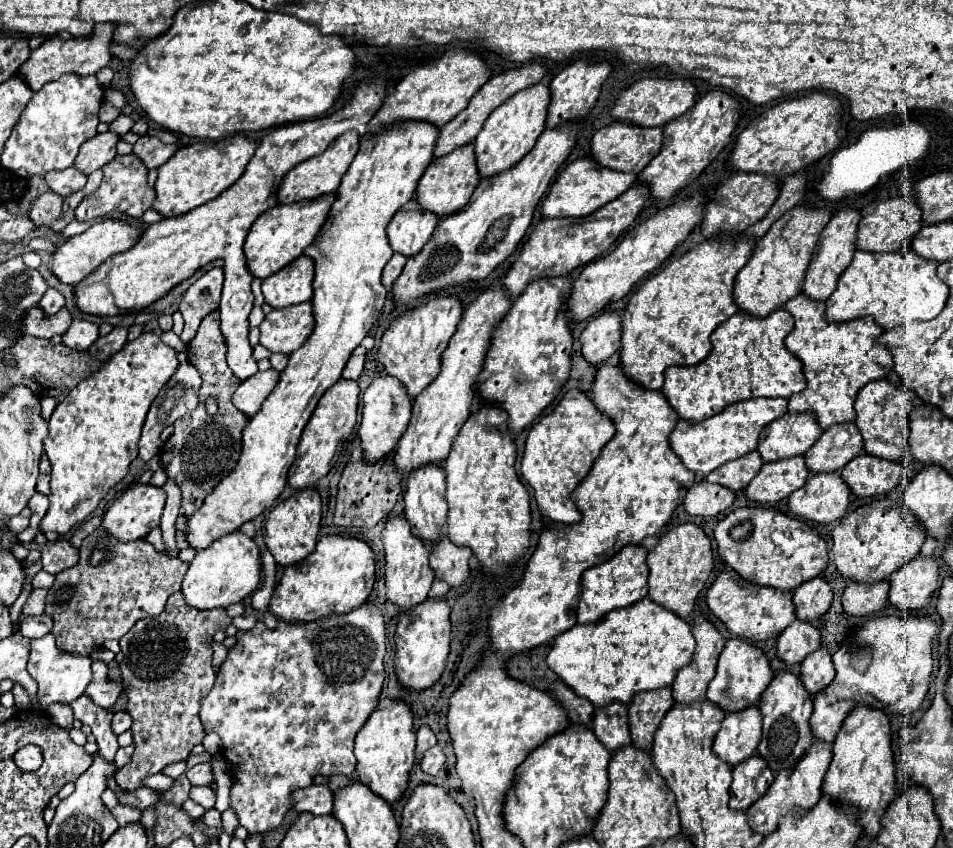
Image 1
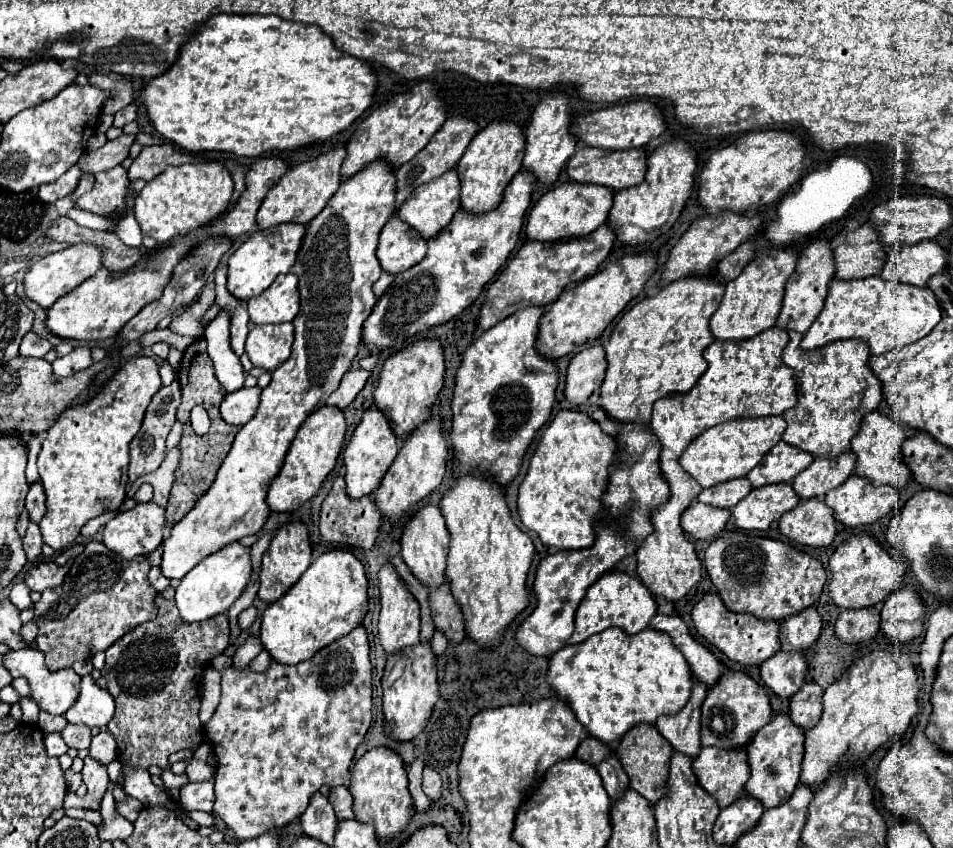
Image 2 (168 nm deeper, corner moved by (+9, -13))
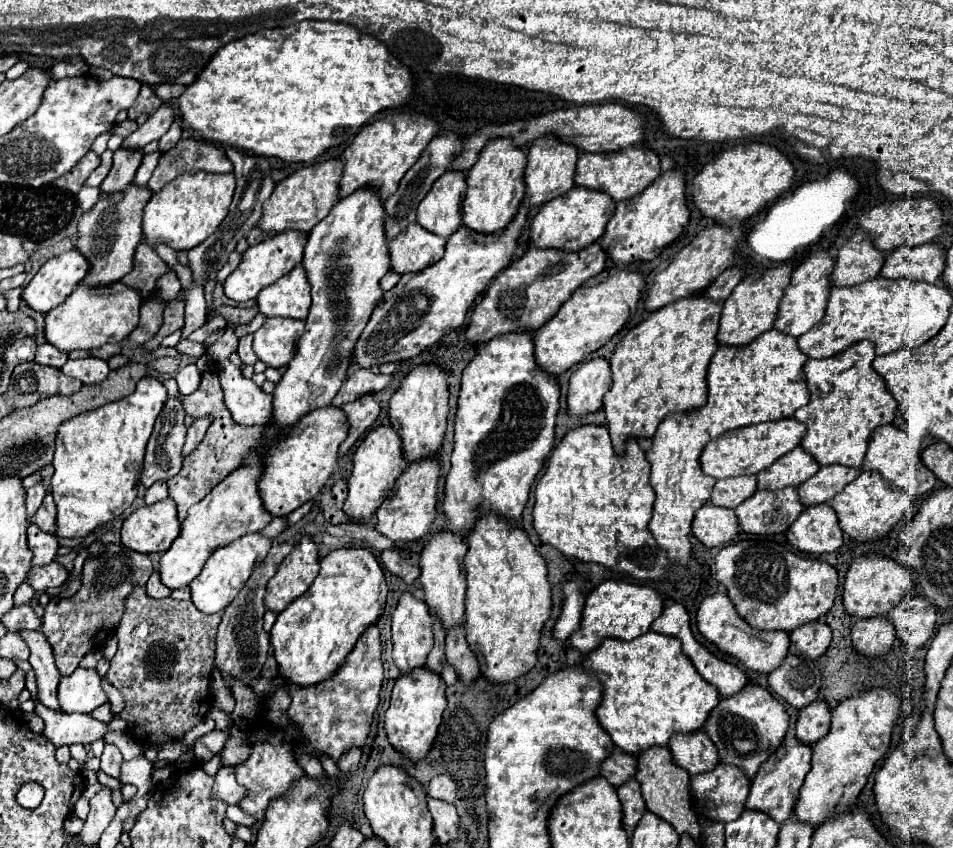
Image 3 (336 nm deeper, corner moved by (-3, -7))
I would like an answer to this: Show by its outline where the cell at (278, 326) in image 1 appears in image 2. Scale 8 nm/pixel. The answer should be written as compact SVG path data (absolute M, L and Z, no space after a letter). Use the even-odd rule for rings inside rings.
M284 322L276 326L274 324L254 326L248 332L246 356L254 366L274 372L290 356L292 342L294 342L292 322Z

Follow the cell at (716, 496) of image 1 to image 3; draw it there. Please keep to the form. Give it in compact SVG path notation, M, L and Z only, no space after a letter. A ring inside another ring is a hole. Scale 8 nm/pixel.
M708 502L700 510L696 510L692 534L708 548L722 546L738 534L738 518L734 510L714 506Z

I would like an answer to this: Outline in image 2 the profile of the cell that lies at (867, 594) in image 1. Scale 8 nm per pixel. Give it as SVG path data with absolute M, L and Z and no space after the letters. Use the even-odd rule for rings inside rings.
M862 608L862 610L842 610L834 630L836 636L846 644L860 644L876 636L880 624L880 616L876 608Z

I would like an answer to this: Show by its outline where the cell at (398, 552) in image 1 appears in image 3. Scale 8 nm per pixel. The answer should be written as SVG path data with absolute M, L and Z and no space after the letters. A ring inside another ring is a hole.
M408 590L402 592L398 606L392 614L392 644L394 644L392 658L402 674L414 670L416 666L424 666L426 656L432 648L432 618L430 618L428 606L424 600L414 598L414 594Z

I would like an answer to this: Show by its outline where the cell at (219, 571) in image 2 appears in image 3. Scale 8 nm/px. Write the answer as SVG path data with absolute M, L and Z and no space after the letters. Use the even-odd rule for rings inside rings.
M246 534L238 540L234 540L232 544L218 548L208 558L202 572L190 582L190 592L192 592L194 606L204 614L222 612L236 598L236 594L246 584L246 580L250 578L254 568L260 566L260 562L266 558L270 548L272 548L272 542L262 534Z

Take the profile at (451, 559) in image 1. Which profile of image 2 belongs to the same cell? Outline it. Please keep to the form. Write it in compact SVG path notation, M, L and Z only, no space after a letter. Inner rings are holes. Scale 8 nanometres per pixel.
M442 584L438 590L430 590L430 610L436 630L440 630L450 642L464 640L464 622L456 600L450 594L450 586Z

